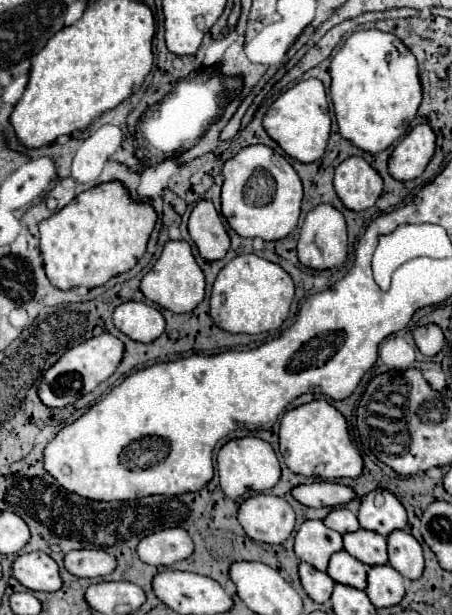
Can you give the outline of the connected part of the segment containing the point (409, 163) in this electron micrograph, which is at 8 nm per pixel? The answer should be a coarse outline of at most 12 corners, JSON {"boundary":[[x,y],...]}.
{"boundary":[[417,124],[393,150],[397,180],[423,174],[435,152],[435,132]]}

